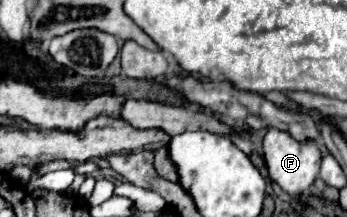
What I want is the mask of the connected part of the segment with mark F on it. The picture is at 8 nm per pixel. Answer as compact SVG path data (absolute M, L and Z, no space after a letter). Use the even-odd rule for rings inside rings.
M268 129L266 137L264 137L264 163L268 169L270 179L288 195L298 197L302 195L316 179L318 171L320 171L320 161L322 161L322 153L316 141L296 141L294 137L290 137L284 131L278 129Z

